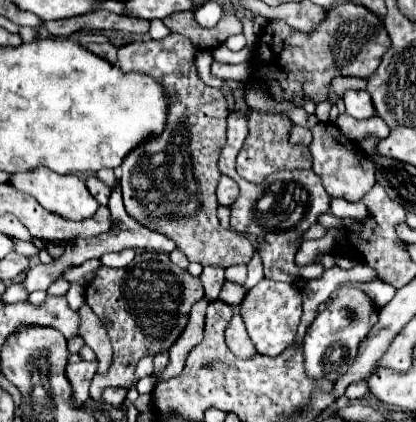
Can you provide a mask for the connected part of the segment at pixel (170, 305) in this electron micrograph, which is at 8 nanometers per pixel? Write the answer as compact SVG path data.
M140 251L140 253L136 253L134 261L126 269L102 267L98 271L98 275L92 279L92 283L86 287L86 303L92 307L92 311L96 313L96 317L106 323L114 355L112 355L110 369L106 373L96 373L94 375L92 385L90 385L90 397L96 403L102 403L100 395L102 395L102 391L106 387L126 387L128 389L132 385L132 375L134 375L136 363L144 355L158 355L162 351L168 351L176 343L176 339L180 337L180 333L184 331L192 305L196 301L200 301L202 297L204 297L204 287L202 287L200 279L192 277L188 271L176 267L168 259L166 253Z

